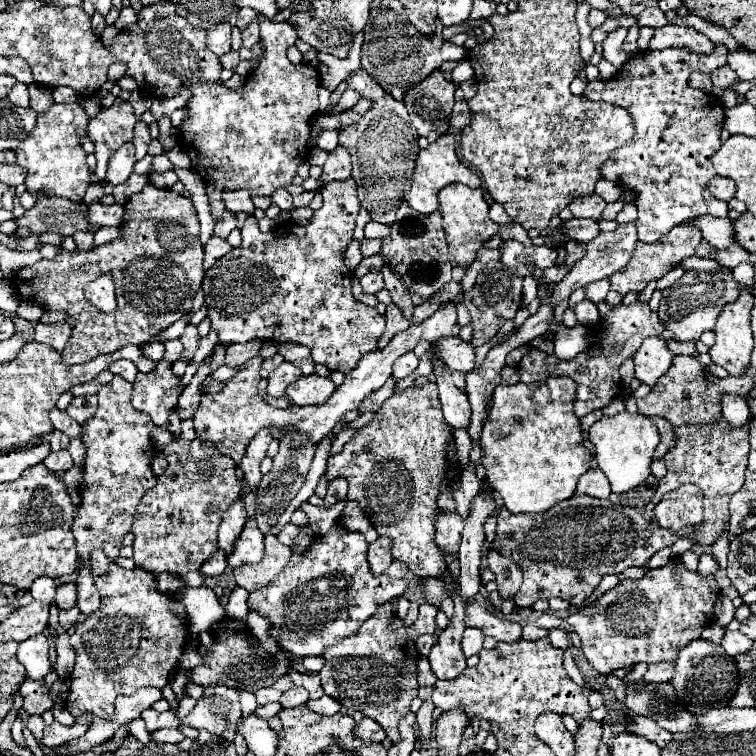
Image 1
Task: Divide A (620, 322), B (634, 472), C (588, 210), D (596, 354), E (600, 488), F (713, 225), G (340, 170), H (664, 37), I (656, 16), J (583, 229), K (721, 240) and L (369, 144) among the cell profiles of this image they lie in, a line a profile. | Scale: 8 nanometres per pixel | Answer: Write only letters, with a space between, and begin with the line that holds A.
A D
B
C
E
F K
G
H
I
J
L

